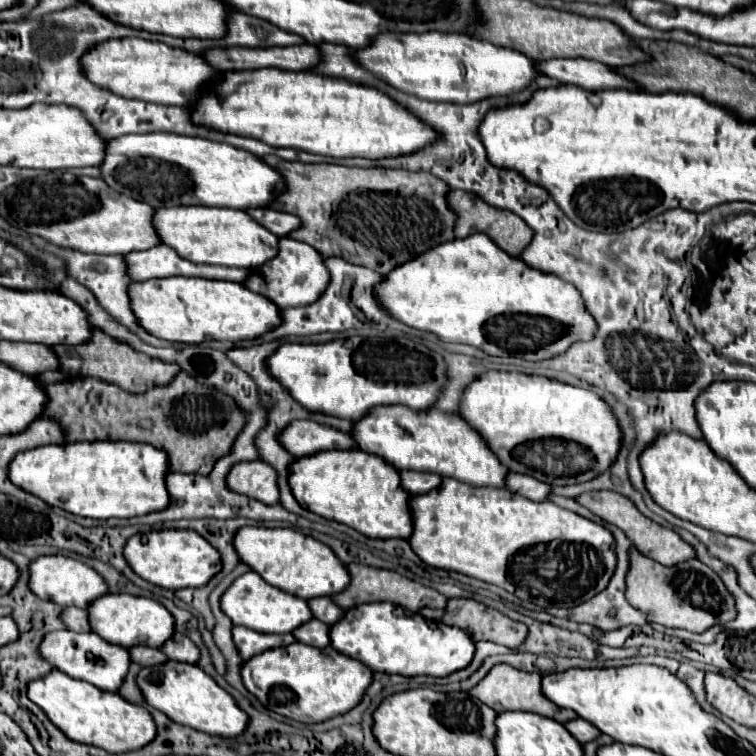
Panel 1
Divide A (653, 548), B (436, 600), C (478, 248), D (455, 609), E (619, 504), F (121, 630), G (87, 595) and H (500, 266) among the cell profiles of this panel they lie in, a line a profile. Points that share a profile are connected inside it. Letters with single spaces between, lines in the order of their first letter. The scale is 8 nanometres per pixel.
A E
B
C H
D
F
G

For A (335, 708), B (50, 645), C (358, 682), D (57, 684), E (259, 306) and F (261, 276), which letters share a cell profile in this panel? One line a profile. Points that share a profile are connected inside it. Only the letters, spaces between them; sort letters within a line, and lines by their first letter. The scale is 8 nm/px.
A C
B
D
E
F

